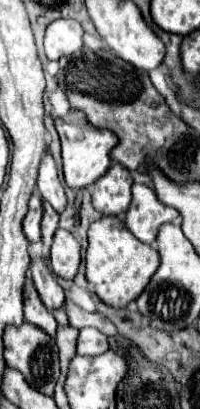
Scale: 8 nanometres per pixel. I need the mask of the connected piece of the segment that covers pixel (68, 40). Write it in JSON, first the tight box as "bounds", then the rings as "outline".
{"bounds":[45,19,83,61],"outline":[[[57,19],[47,25],[45,31],[45,55],[49,61],[57,61],[63,55],[71,55],[77,51],[81,41],[83,27],[71,19]]]}

